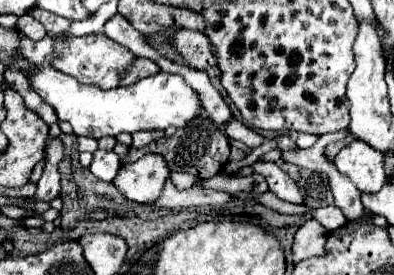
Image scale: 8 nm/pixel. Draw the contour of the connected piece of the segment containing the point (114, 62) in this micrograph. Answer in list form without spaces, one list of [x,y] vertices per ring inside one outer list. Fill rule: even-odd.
[[[88,34],[88,36],[80,36],[80,38],[56,40],[54,54],[52,54],[52,66],[56,70],[60,70],[68,76],[74,76],[80,84],[98,86],[104,90],[118,86],[120,74],[124,74],[132,62],[134,62],[134,54],[130,50],[126,50],[124,46],[112,42],[104,34]]]

